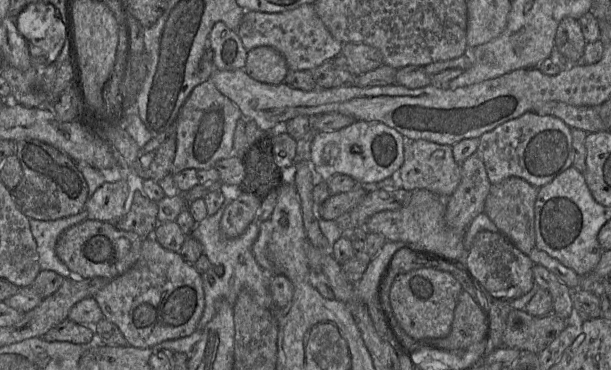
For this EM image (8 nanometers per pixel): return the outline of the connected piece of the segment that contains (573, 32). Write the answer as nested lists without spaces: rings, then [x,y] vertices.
[[[572,17],[563,18],[555,35],[555,47],[558,51],[572,62],[578,63],[586,44],[579,21]]]

